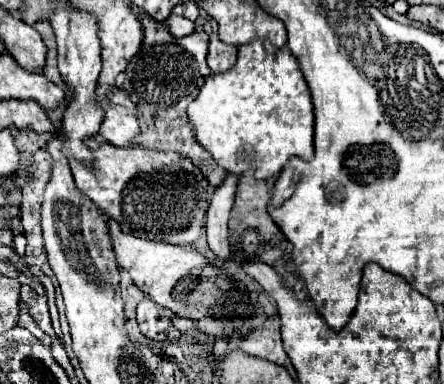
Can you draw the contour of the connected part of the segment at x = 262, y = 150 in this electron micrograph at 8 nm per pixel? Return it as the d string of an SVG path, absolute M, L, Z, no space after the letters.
M254 38L252 42L238 46L236 66L228 72L208 76L198 98L188 104L188 118L196 130L198 142L212 152L214 160L224 170L238 176L252 168L256 178L278 178L292 156L302 160L312 160L314 156L314 106L304 74L288 48L274 48L266 38Z

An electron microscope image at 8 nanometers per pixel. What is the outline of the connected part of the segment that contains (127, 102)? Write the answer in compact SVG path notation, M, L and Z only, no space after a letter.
M102 84L96 90L100 106L104 108L104 124L100 126L100 136L110 144L120 148L136 146L136 138L142 128L136 104L126 94L126 90L110 84Z

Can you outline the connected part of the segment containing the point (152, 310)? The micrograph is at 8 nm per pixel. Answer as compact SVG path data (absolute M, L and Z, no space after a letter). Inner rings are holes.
M144 298L138 308L136 308L136 318L140 332L146 338L154 340L170 340L170 338L180 338L182 332L172 324L172 318L166 314L162 306L158 306L154 300Z

